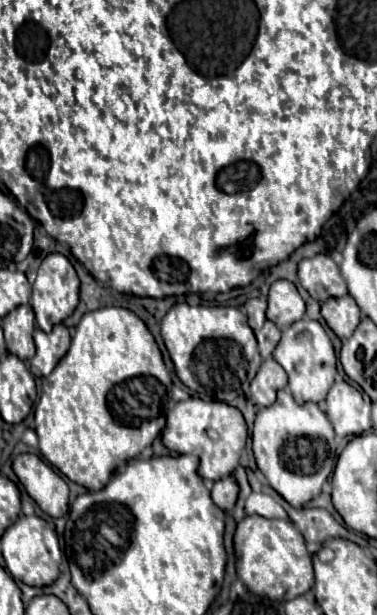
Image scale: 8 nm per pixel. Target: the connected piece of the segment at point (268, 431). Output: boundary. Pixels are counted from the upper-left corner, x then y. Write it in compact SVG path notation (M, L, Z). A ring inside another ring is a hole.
M288 389L278 391L278 399L270 407L256 413L252 429L252 451L258 469L270 487L280 493L292 507L302 507L320 495L320 489L336 465L334 429L326 413L316 403L298 405Z

